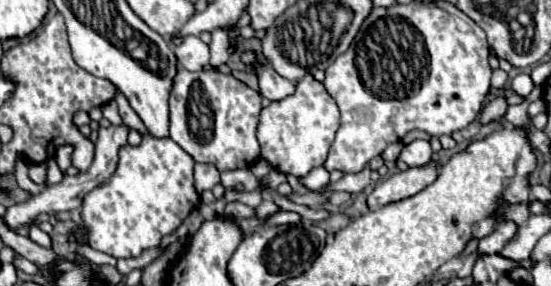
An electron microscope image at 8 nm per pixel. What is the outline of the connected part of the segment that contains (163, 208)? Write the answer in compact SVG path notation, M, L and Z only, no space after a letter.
M149 132L143 134L139 146L121 146L117 170L107 182L91 190L81 204L81 220L87 228L87 244L113 258L137 258L147 248L157 248L161 238L179 228L189 212L199 204L199 194L193 184L193 158L181 150L171 138L153 138Z

